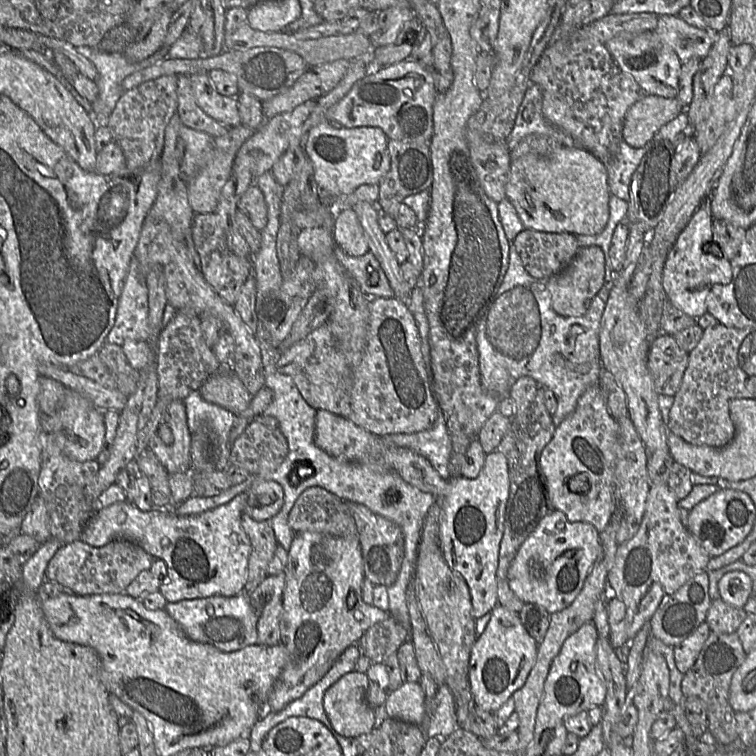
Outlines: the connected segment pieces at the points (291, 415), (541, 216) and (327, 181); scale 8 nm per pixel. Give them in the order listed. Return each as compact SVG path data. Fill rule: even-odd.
M256 331L261 359L265 374L265 387L272 392L272 402L264 411L263 417L276 419L278 427L287 439L289 452L282 464L274 471L264 475L250 475L244 482L230 487L226 492L214 497L191 496L176 509L176 516L188 517L199 515L228 504L241 493L246 493L257 480L276 481L283 487L284 504L281 511L270 520L278 546L288 551L296 533L288 524L289 513L295 502L307 489L321 487L342 500L365 506L371 512L378 514L400 526L404 536L404 556L394 583L389 587L389 612L391 616L410 633L410 620L406 602L406 593L414 582L419 544L425 517L437 498L429 492L407 483L396 471L379 463L352 462L336 458L319 448L314 441L315 421L318 410L312 408L301 396L297 386L290 376L281 374L276 368L280 349L263 338Z
M561 147L551 157L540 157L529 153L511 161L506 183L506 198L515 207L525 229L542 232L574 235L597 235L605 227L609 218L611 194L608 173L604 163L583 147Z
M323 121L319 123L318 125L311 128L308 133L304 136L304 139L302 140L302 147L307 155L307 157L310 159L311 163L314 167L314 173L313 173L313 182L316 188L320 191L321 194L325 196L325 199L334 201L339 198L343 198L344 196L349 195L351 192L353 192L357 187L363 185L363 184L378 184L382 178L388 173L390 169L390 153L388 150L388 141L392 139L388 139L385 132L378 127L353 127L353 128L346 128L342 127L340 125L334 125L333 123L328 123L326 121Z

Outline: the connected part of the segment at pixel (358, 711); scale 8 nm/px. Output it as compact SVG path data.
M354 670L343 675L325 692L323 707L333 733L356 738L374 728L375 710L365 699L368 684L366 673Z

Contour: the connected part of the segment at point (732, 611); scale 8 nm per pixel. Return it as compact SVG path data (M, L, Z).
M718 598L712 601L705 623L712 633L730 634L737 631L747 616L743 608L734 607Z

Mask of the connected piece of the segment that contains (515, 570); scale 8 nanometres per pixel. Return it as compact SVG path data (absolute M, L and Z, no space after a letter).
M554 510L549 513L522 543L511 562L507 571L507 581L510 589L522 602L539 605L550 614L565 609L581 591L584 581L598 557L599 535L599 531L591 524L571 522L561 511Z

